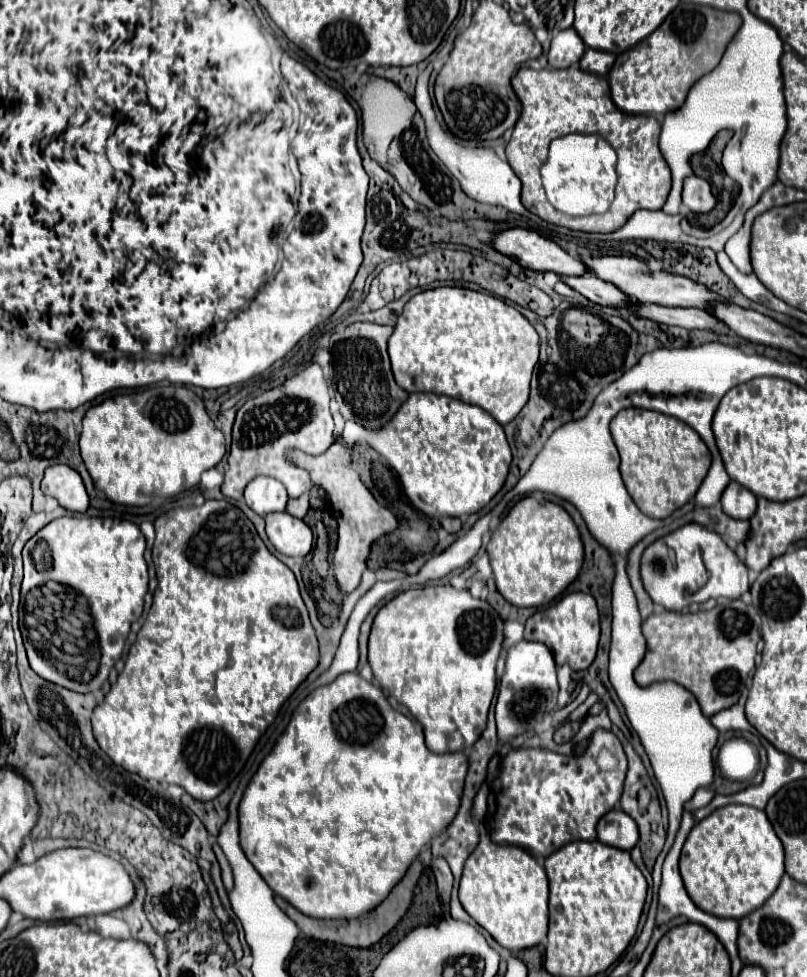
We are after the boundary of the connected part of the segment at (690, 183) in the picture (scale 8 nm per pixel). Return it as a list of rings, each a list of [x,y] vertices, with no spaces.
[[[692,174],[685,179],[682,190],[682,205],[694,214],[709,213],[717,199],[711,191],[711,183]]]

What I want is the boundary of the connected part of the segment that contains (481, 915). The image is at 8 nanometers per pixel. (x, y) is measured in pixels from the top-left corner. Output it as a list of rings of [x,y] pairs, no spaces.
[[[481,837],[481,843],[465,863],[459,901],[463,909],[509,951],[535,947],[547,937],[549,881],[545,867],[521,847],[497,845],[489,837]]]

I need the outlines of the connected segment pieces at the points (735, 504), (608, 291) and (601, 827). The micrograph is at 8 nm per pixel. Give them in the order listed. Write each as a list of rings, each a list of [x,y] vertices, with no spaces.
[[[731,481],[721,497],[721,505],[733,519],[751,519],[757,509],[757,497],[749,489]]]
[[[585,273],[583,277],[563,277],[561,275],[561,281],[567,283],[573,291],[581,293],[583,297],[587,297],[593,303],[615,307],[615,309],[627,307],[629,297],[625,297],[619,289],[615,289],[615,285],[595,277],[593,273]]]
[[[621,809],[609,811],[597,825],[597,839],[605,845],[629,851],[639,841],[637,823]]]

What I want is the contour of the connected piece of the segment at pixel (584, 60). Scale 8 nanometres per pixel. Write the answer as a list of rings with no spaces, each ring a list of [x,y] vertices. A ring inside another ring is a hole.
[[[587,49],[585,55],[579,61],[579,67],[583,71],[589,71],[589,73],[607,75],[611,71],[613,63],[615,63],[615,55],[613,53],[605,53],[605,51],[597,51],[597,49]]]

